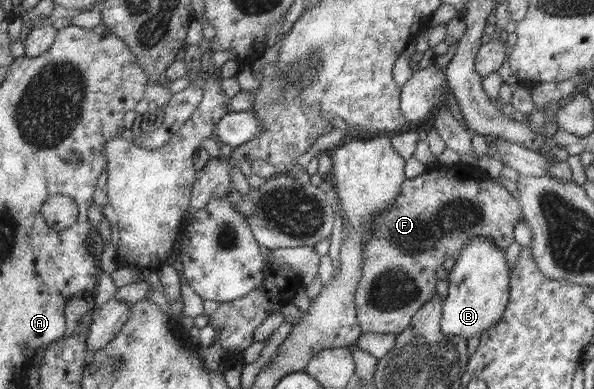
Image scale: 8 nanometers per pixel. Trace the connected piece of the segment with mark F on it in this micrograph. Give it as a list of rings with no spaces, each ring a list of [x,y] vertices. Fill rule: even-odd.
[[[449,165],[439,171],[407,178],[398,198],[380,212],[371,223],[369,237],[363,243],[364,266],[356,291],[358,324],[363,332],[400,334],[409,328],[413,315],[436,293],[436,269],[448,257],[456,259],[463,247],[475,237],[489,237],[505,253],[514,240],[514,227],[522,217],[521,203],[508,191],[490,179],[457,179]]]

